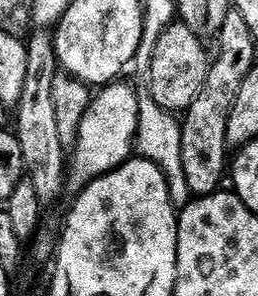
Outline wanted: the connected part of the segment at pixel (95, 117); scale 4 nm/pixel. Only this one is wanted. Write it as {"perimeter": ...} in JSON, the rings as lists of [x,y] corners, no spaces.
{"perimeter":[[[123,80],[109,81],[102,86],[85,107],[85,115],[81,115],[75,143],[69,149],[69,164],[65,169],[65,181],[68,186],[72,185],[72,190],[82,189],[95,177],[116,169],[132,156],[135,128],[139,122],[140,97],[132,82]]]}

